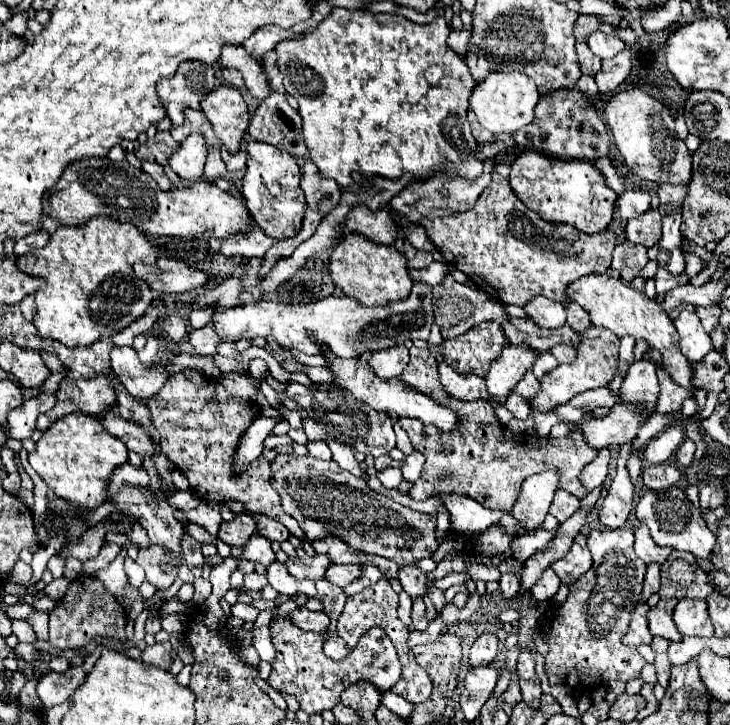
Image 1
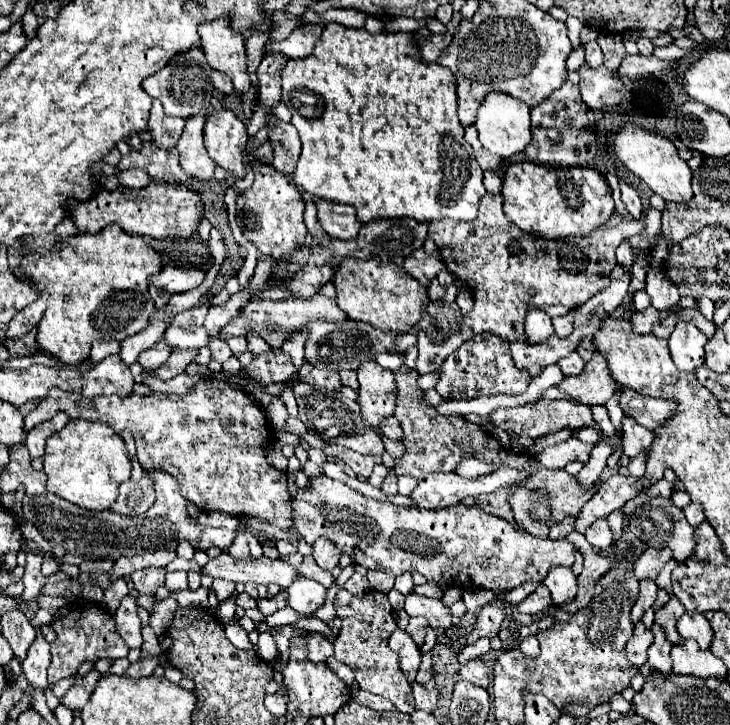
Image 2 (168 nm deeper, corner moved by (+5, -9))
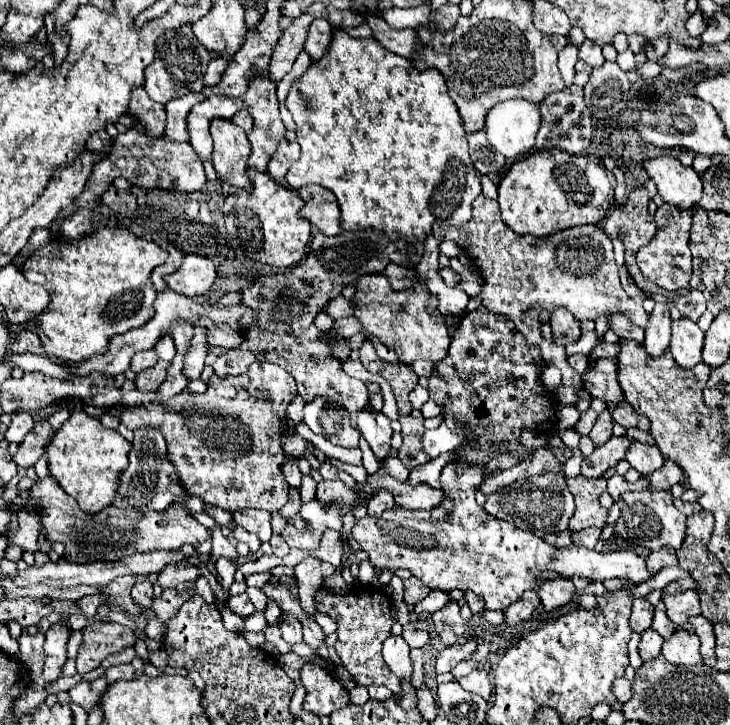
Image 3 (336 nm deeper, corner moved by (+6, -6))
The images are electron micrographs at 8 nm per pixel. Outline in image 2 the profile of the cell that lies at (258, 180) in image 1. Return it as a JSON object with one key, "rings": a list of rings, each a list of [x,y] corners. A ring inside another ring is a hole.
{"rings":[[[253,162],[251,168],[255,174],[255,182],[249,190],[237,196],[237,224],[241,232],[247,236],[247,240],[253,242],[261,254],[273,258],[285,258],[293,250],[305,244],[307,228],[303,224],[303,212],[305,212],[303,196],[295,188],[295,184],[291,184],[289,178],[283,176],[281,172],[275,172],[273,166],[263,162]]]}

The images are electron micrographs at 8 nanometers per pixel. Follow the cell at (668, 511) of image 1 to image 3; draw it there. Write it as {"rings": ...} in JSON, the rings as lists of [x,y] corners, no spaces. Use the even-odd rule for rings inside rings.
{"rings":[[[630,491],[624,493],[622,497],[624,497],[624,507],[620,519],[616,521],[616,533],[620,537],[644,545],[652,551],[664,545],[680,549],[686,531],[686,517],[674,507],[672,495],[668,491]]]}

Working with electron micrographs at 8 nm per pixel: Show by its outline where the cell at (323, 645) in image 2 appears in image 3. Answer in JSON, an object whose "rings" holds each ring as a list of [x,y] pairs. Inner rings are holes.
{"rings":[[[286,619],[280,625],[280,631],[282,631],[282,639],[288,645],[296,645],[296,643],[304,641],[304,637],[302,637],[302,623],[298,619]]]}

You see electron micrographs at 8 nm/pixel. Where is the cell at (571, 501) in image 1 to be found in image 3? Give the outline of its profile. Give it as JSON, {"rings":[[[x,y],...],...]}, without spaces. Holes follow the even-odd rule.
{"rings":[[[566,529],[562,533],[550,533],[544,537],[544,541],[550,545],[556,545],[556,547],[568,547],[568,545],[572,545],[572,531]]]}

